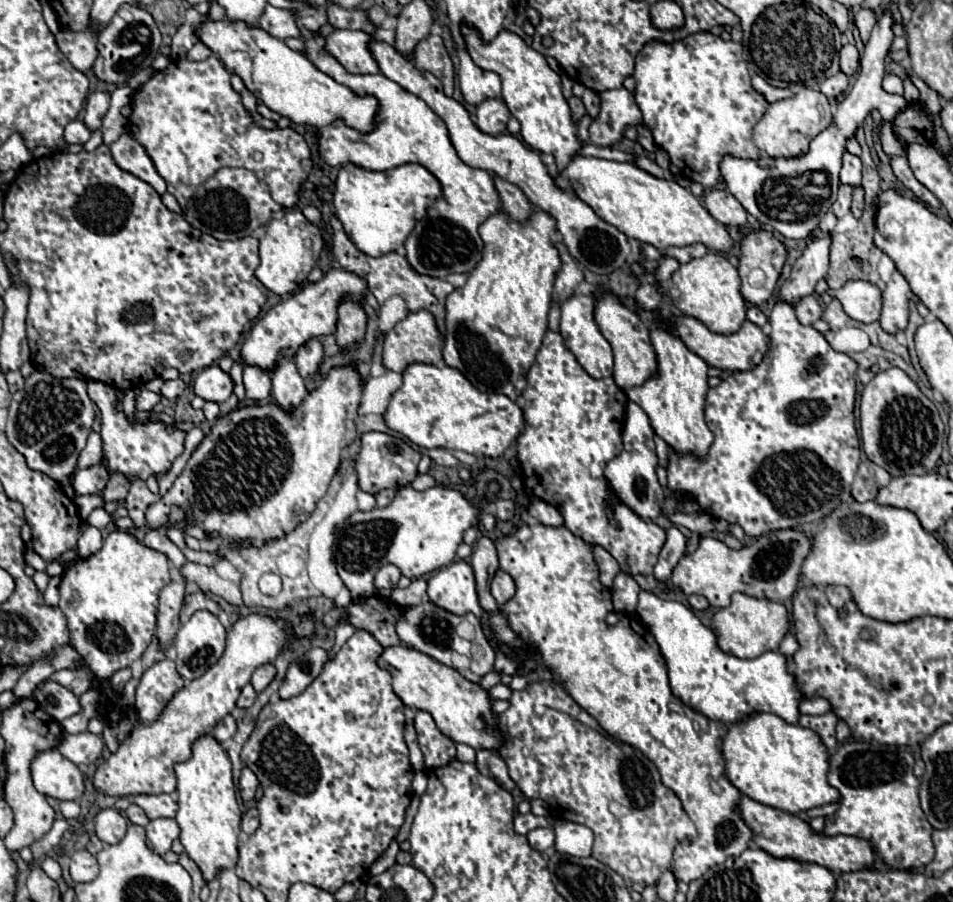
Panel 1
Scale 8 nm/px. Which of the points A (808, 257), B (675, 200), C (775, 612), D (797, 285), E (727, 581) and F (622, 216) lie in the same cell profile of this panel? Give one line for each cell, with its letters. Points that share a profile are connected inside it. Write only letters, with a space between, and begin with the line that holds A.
A D
B F
C
E

